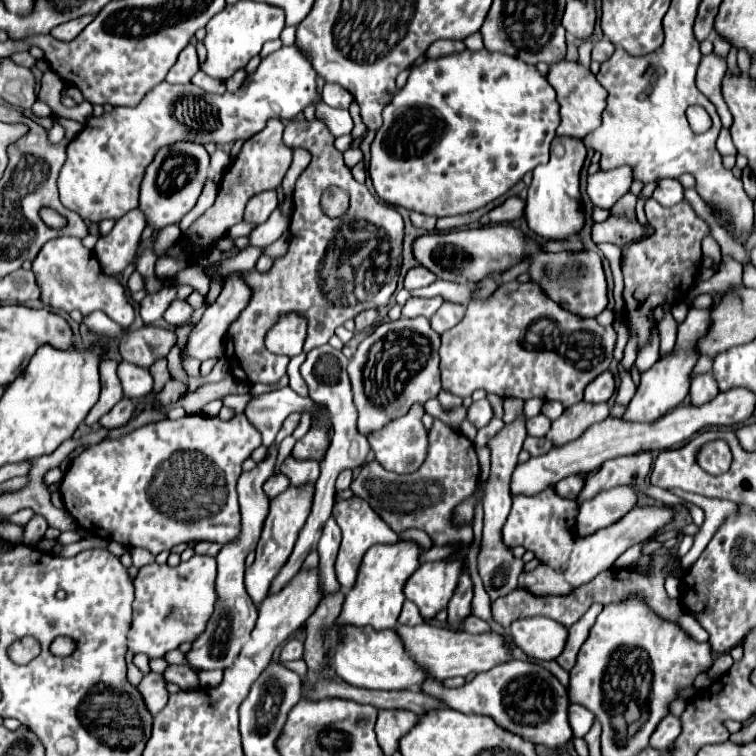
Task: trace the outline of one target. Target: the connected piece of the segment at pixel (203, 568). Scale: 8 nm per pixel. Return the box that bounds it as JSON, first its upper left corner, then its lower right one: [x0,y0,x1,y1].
[128,555,216,659]

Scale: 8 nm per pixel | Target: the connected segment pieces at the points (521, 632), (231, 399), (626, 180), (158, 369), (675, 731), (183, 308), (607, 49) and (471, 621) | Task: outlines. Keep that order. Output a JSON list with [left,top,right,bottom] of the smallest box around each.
[[510,617,566,661],[224,393,254,413],[588,167,632,209],[152,358,171,393],[650,715,682,751],[164,299,192,325],[592,39,614,63],[464,615,490,633]]

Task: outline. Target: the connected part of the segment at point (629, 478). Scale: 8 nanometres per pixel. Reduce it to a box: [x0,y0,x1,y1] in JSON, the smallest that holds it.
[578,453,652,503]

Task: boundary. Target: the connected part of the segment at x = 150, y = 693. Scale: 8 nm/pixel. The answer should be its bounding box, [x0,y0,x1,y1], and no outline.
[138,671,168,715]

